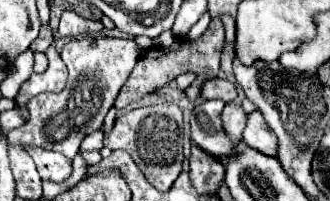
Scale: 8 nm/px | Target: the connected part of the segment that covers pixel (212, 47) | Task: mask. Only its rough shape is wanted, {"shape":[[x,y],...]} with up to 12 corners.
{"shape":[[212,19],[194,43],[140,55],[114,107],[124,109],[194,71],[194,87],[218,75],[224,25]]}

